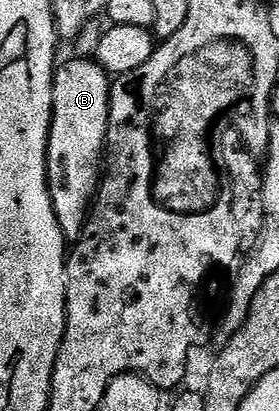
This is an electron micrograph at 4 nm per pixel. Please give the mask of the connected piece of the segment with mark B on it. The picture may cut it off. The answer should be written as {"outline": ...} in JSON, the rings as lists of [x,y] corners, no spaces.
{"outline":[[[96,60],[69,61],[58,64],[53,75],[53,122],[49,132],[49,150],[47,151],[47,175],[49,176],[49,194],[59,219],[66,242],[76,243],[81,238],[85,221],[89,218],[90,208],[97,196],[103,176],[103,158],[105,156],[105,136],[109,126],[109,87],[110,74]]]}

